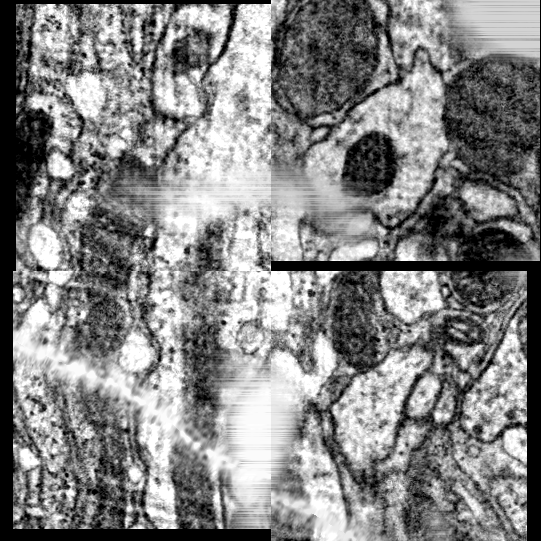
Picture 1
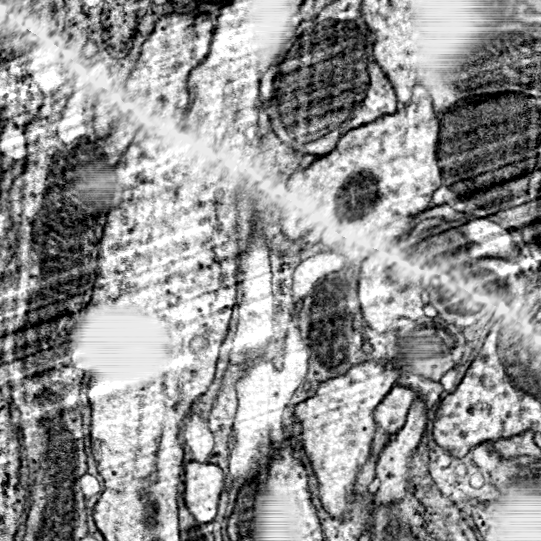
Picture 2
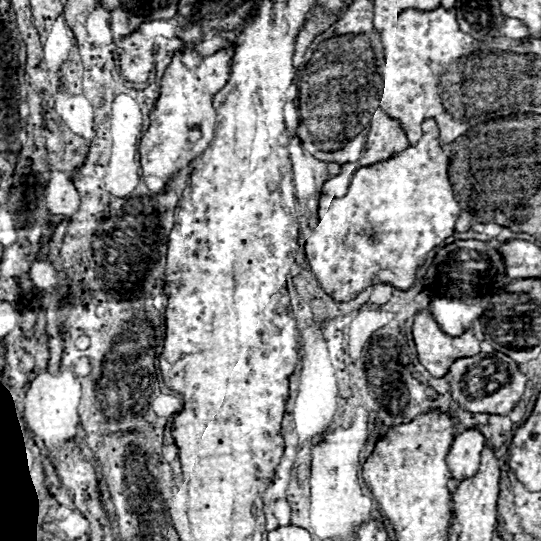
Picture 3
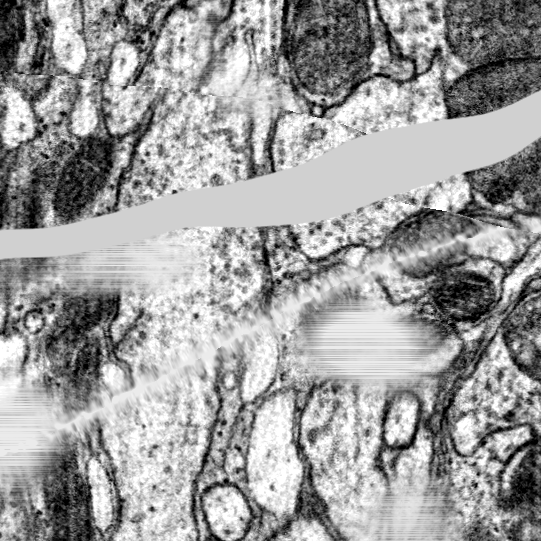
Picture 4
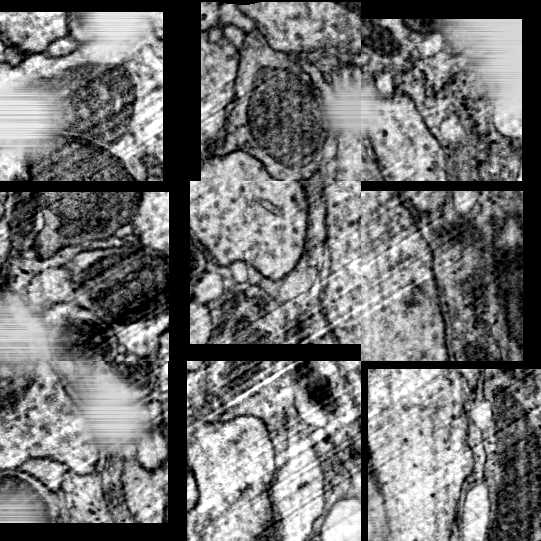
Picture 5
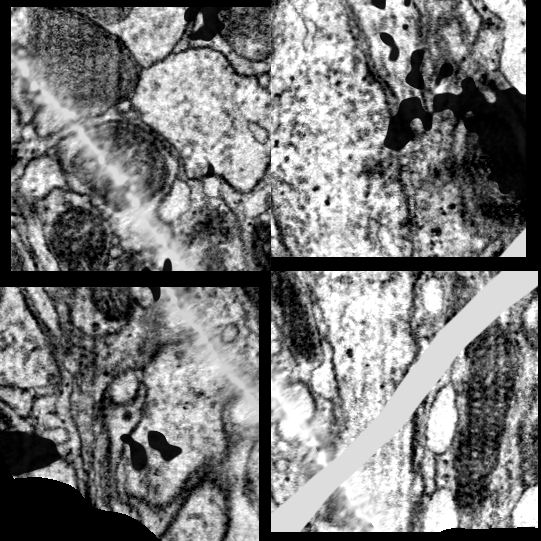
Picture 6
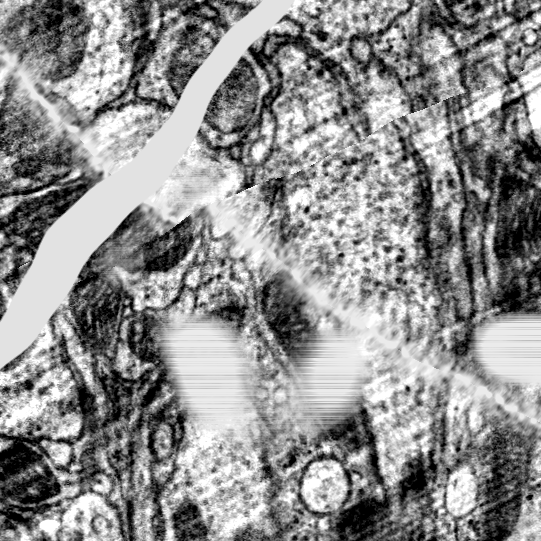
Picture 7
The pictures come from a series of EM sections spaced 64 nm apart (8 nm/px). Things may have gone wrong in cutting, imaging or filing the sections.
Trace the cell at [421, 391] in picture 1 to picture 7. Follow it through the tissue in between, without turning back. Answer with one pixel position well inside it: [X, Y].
[163, 437]

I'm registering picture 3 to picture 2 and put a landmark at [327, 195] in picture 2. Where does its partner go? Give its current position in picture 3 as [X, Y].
[352, 233]

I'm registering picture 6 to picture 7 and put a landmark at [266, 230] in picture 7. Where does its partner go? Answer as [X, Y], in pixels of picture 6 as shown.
[265, 175]

